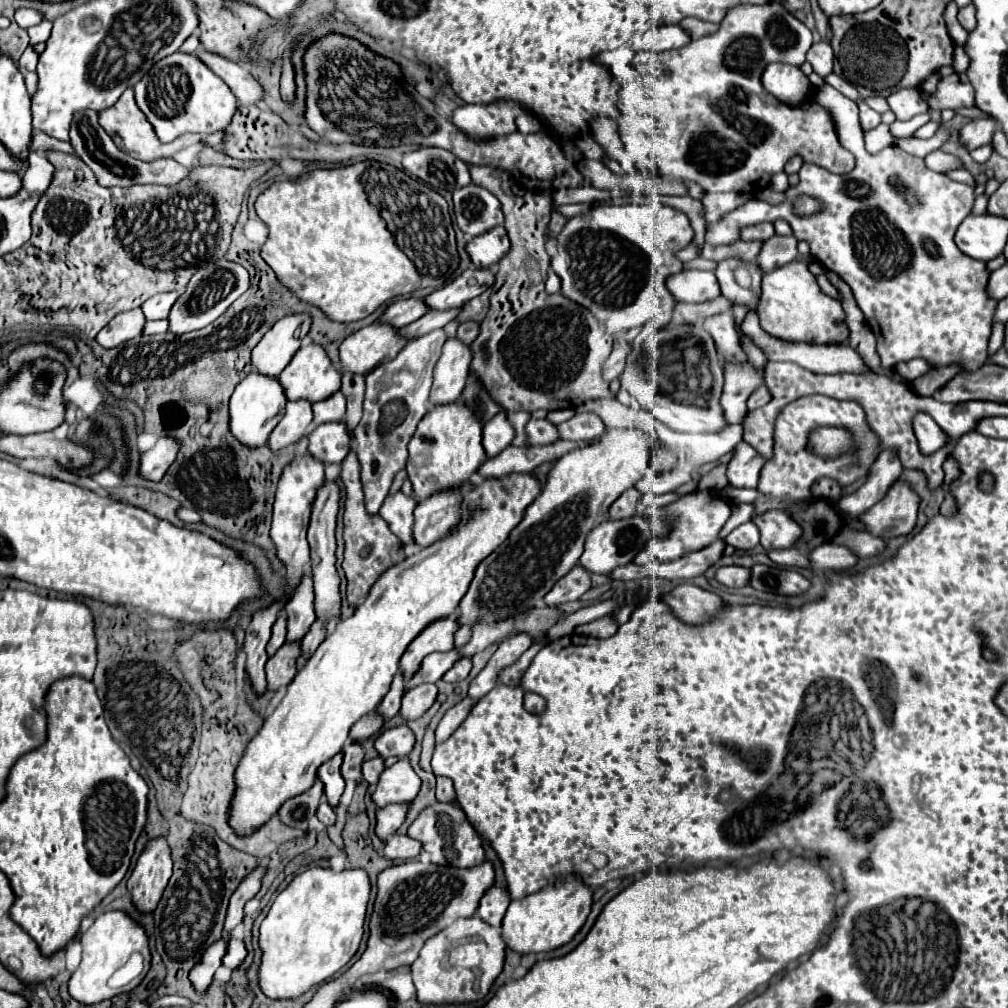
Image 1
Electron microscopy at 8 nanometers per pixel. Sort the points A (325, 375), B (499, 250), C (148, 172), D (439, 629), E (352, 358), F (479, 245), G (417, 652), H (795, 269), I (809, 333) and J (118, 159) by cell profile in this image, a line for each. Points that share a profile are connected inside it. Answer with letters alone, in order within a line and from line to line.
A
B F
C J
D G
E
H I

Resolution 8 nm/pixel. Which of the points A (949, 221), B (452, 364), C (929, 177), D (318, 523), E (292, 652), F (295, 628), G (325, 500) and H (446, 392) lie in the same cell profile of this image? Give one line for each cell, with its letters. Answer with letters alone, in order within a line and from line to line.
A C
B H
D G
E
F

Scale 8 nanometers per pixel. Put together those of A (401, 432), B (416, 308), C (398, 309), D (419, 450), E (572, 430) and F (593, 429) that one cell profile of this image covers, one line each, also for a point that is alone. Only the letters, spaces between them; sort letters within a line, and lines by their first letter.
A
B C
D
E F

